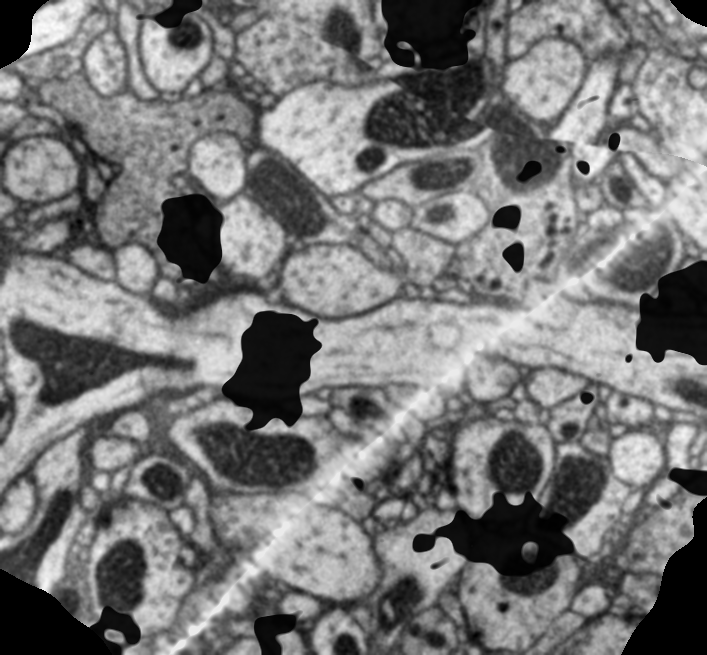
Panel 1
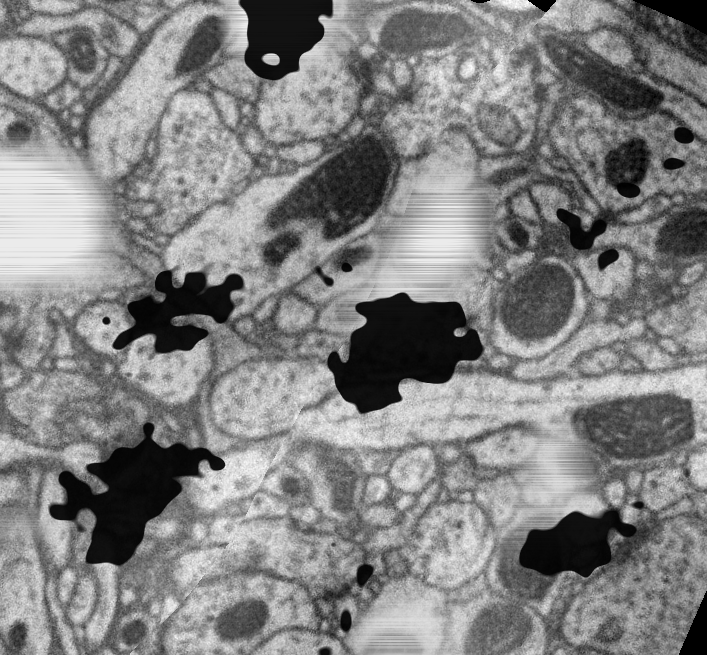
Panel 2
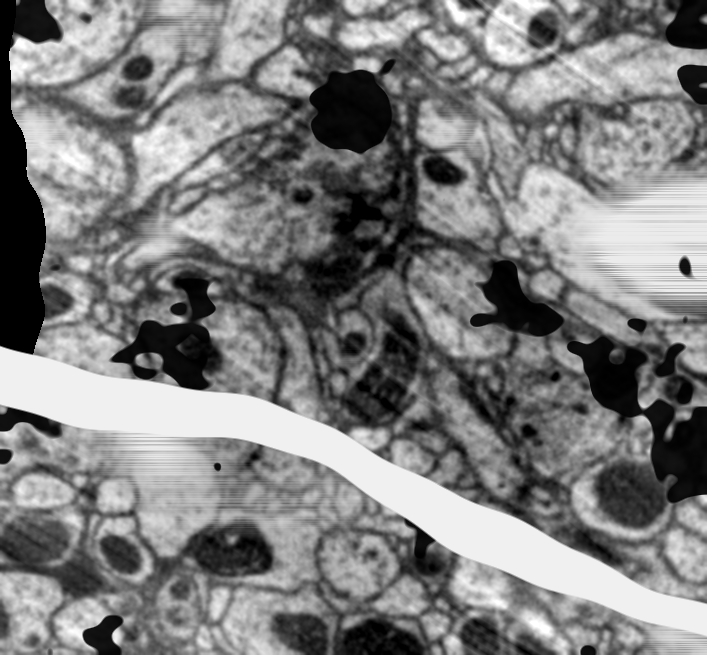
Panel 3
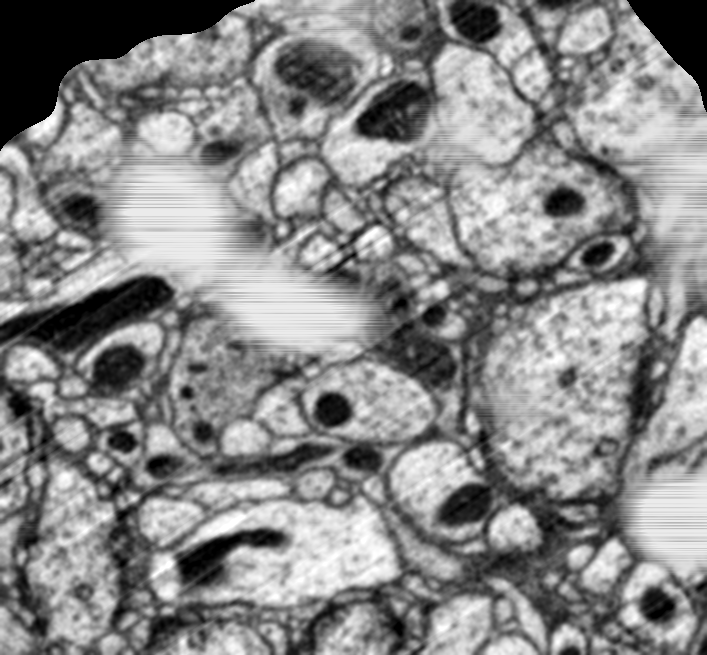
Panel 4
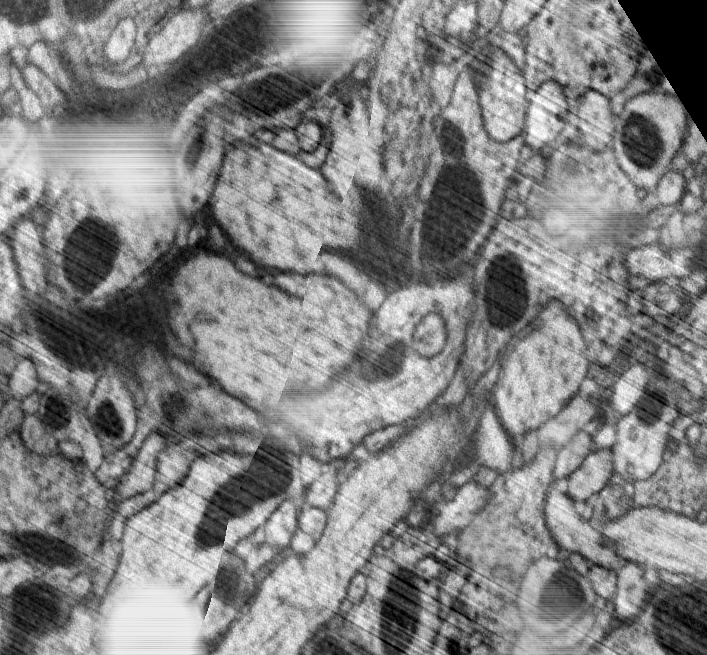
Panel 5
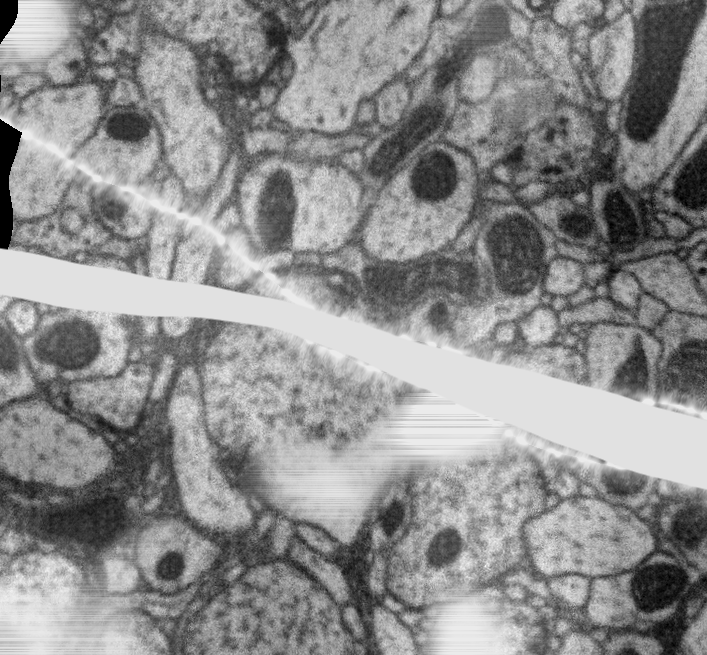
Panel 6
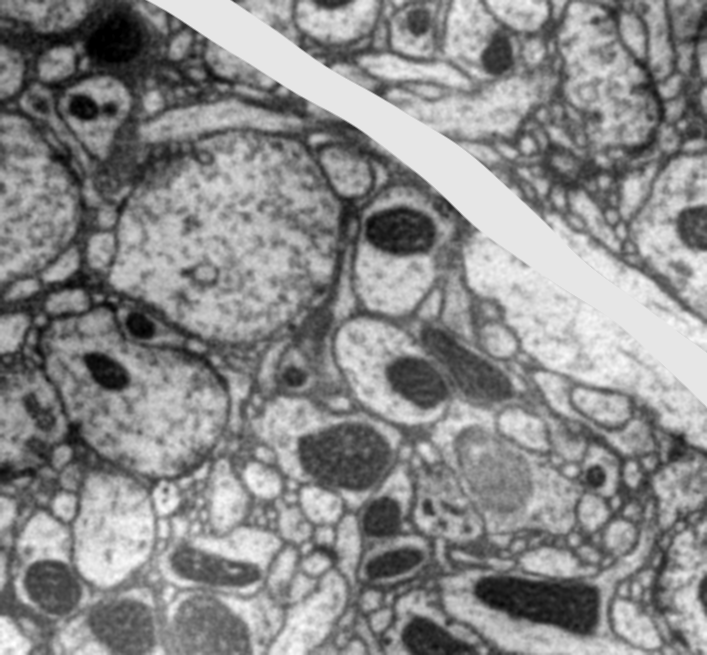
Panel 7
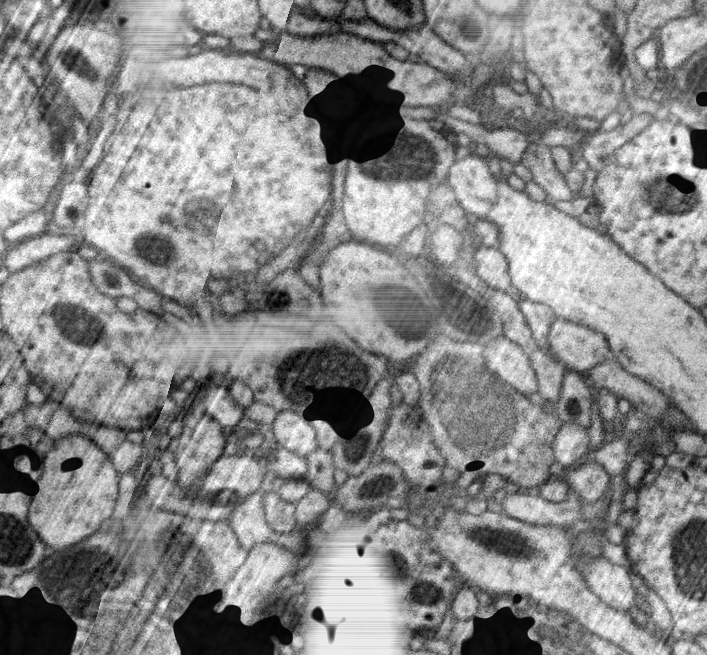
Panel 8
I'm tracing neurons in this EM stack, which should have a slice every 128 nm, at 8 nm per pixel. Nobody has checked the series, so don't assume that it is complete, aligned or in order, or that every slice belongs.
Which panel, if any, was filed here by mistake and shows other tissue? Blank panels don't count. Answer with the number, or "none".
5

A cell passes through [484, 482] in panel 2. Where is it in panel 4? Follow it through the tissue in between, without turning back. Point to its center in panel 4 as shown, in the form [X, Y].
[249, 186]

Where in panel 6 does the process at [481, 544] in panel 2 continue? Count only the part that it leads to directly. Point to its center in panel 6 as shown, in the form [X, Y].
[625, 288]

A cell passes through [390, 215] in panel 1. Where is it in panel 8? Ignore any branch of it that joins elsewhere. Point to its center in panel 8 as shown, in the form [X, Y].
[491, 265]

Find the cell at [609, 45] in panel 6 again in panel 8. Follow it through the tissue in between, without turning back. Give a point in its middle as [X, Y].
[533, 510]

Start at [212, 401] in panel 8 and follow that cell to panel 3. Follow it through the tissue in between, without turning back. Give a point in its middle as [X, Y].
[376, 439]

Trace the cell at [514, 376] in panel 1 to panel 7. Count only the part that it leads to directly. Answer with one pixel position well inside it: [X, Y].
[323, 507]

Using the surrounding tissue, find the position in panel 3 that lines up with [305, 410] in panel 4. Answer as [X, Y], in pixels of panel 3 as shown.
[519, 345]

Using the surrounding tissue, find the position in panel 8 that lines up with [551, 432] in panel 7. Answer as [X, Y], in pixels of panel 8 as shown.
[529, 366]

